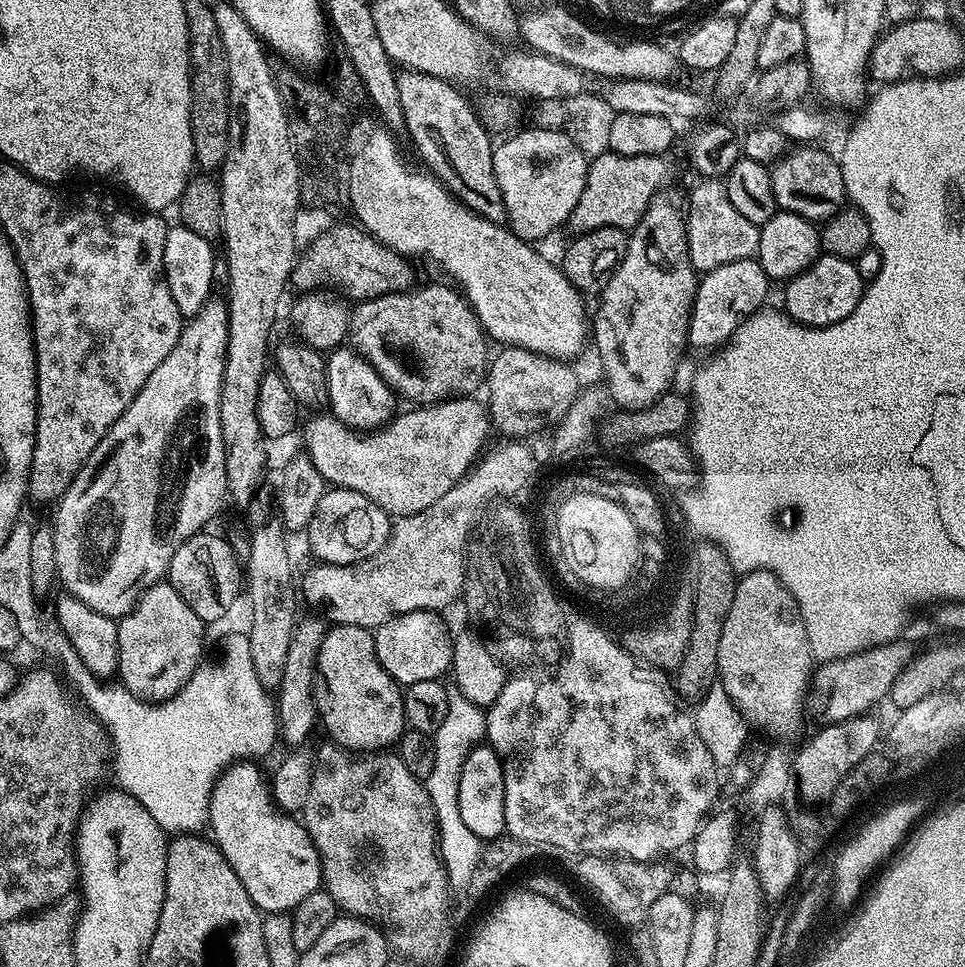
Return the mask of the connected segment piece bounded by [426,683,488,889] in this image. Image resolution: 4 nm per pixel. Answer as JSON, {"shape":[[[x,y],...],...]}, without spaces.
{"shape":[[[449,683],[447,689],[446,718],[442,721],[442,726],[438,726],[436,735],[431,737],[434,768],[427,778],[426,787],[432,809],[436,812],[438,851],[444,862],[444,870],[448,874],[449,885],[453,889],[463,889],[482,864],[482,851],[480,852],[482,841],[479,836],[472,833],[470,826],[466,826],[466,822],[462,822],[462,814],[458,810],[458,782],[469,753],[485,739],[488,718],[485,709],[470,702],[470,698],[462,695],[456,684]]]}

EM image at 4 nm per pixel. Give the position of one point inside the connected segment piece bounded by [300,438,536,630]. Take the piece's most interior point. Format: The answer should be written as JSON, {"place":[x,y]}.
{"place":[418,569]}

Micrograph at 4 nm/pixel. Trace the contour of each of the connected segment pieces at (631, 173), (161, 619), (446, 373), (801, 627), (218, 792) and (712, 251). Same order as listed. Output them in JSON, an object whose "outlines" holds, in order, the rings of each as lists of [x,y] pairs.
{"outlines":[[[[604,150],[601,156],[592,156],[586,186],[582,190],[582,198],[578,198],[578,206],[574,206],[570,217],[571,227],[576,227],[577,233],[589,232],[602,226],[614,226],[631,230],[644,217],[646,210],[657,199],[656,191],[668,180],[668,164],[664,156],[623,156],[611,150]]],[[[159,582],[144,590],[136,604],[118,620],[119,683],[142,700],[162,701],[178,694],[201,667],[204,631],[204,621],[190,610],[171,584]]],[[[428,284],[425,288],[416,286],[406,292],[391,292],[357,303],[352,312],[350,340],[356,351],[376,367],[376,373],[397,397],[405,396],[416,406],[467,397],[486,380],[490,363],[489,337],[471,304],[455,287],[452,288],[444,284]]],[[[758,568],[745,572],[736,581],[734,602],[730,602],[730,614],[726,614],[726,626],[722,626],[722,638],[718,642],[718,684],[723,687],[739,709],[747,723],[756,728],[792,728],[802,720],[804,698],[808,681],[814,671],[814,657],[808,646],[808,635],[800,607],[796,599],[775,572]]],[[[240,762],[229,767],[216,782],[209,804],[210,836],[261,913],[288,914],[299,906],[302,898],[314,894],[321,887],[320,855],[303,823],[295,815],[281,812],[272,803],[269,781],[265,777],[263,780],[250,764],[253,763]]],[[[704,178],[692,188],[688,196],[688,210],[684,219],[688,258],[697,273],[713,272],[718,266],[730,262],[751,260],[755,257],[760,241],[760,229],[750,222],[730,203],[723,179]]]]}

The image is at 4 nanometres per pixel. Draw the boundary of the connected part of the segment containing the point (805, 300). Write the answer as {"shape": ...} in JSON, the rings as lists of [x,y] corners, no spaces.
{"shape":[[[821,254],[806,270],[799,272],[783,285],[784,305],[783,311],[791,320],[803,324],[805,328],[825,328],[831,324],[842,322],[858,306],[864,297],[866,282],[858,274],[855,263]]]}

